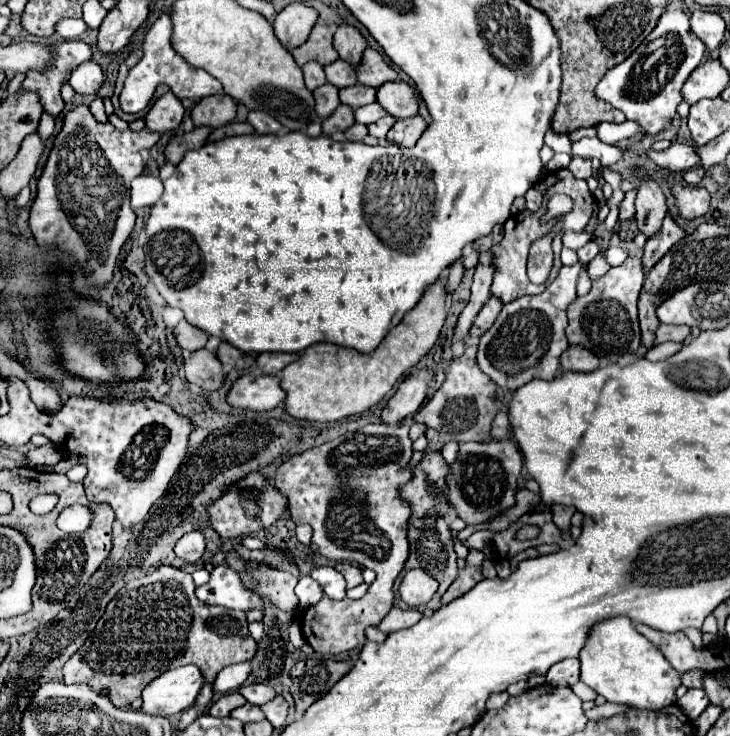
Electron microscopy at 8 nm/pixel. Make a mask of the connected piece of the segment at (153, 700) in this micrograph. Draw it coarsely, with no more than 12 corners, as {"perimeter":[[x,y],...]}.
{"perimeter":[[194,665],[156,677],[140,709],[160,717],[194,703],[204,677]]}

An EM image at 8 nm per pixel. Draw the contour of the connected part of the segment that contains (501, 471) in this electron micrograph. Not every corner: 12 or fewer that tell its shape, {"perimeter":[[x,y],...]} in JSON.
{"perimeter":[[514,441],[462,443],[448,503],[468,525],[514,505]]}

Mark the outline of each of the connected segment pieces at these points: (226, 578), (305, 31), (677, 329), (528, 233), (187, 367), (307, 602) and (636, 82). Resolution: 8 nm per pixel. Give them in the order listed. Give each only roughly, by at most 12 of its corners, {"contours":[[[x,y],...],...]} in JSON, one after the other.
{"contours":[[[228,565],[210,573],[210,583],[196,587],[206,605],[260,609],[264,601],[244,587]],[[290,3],[276,15],[274,33],[294,49],[308,39],[318,13]],[[660,325],[656,345],[684,341],[690,329],[684,325]],[[544,207],[504,223],[504,239],[492,247],[492,295],[512,301],[540,293],[527,275],[530,245],[556,221],[538,223]],[[198,349],[184,363],[184,375],[204,391],[224,383],[216,353]],[[310,575],[300,577],[300,609],[316,605],[324,591]],[[666,11],[596,97],[648,135],[670,125],[706,55]]]}

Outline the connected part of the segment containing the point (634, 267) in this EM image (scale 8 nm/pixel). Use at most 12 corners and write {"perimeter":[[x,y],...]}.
{"perimeter":[[628,257],[568,307],[570,345],[614,363],[640,347],[644,265]]}

